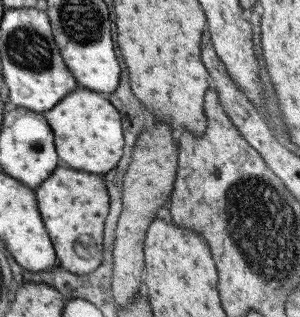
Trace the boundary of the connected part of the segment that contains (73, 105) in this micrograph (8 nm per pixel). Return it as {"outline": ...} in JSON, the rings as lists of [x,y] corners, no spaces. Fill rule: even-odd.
{"outline":[[[76,87],[65,95],[44,117],[54,133],[54,145],[58,159],[70,169],[86,173],[106,173],[110,171],[122,155],[122,129],[118,111],[102,99],[98,93]]]}

